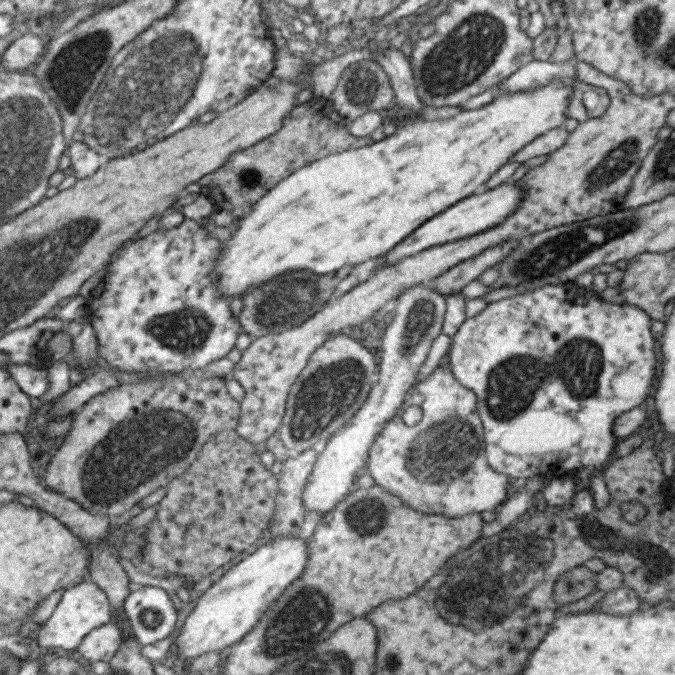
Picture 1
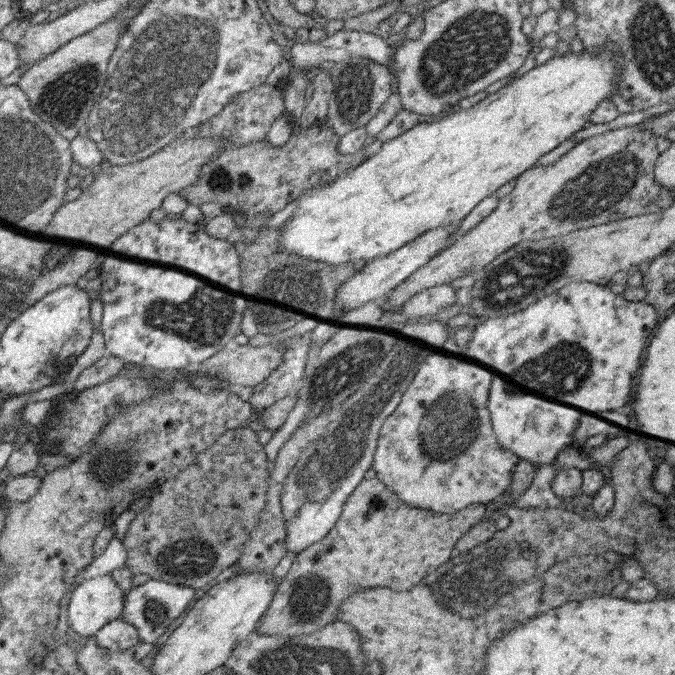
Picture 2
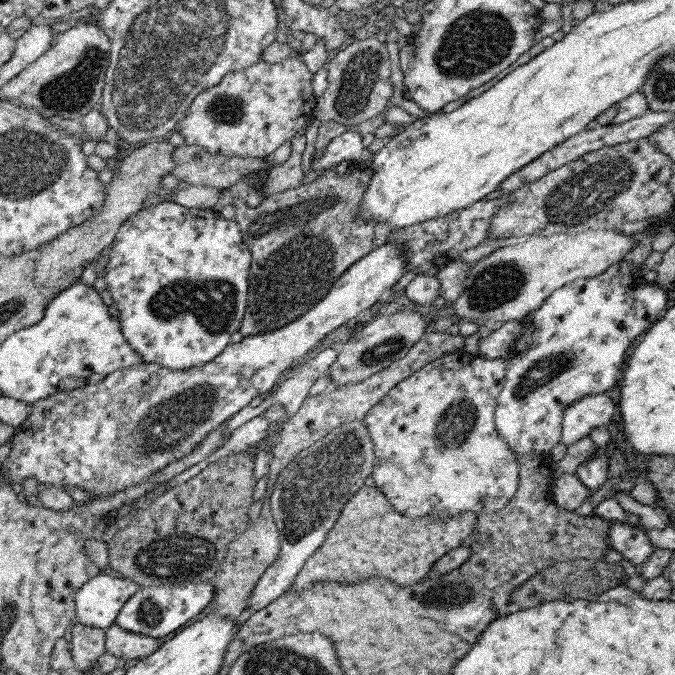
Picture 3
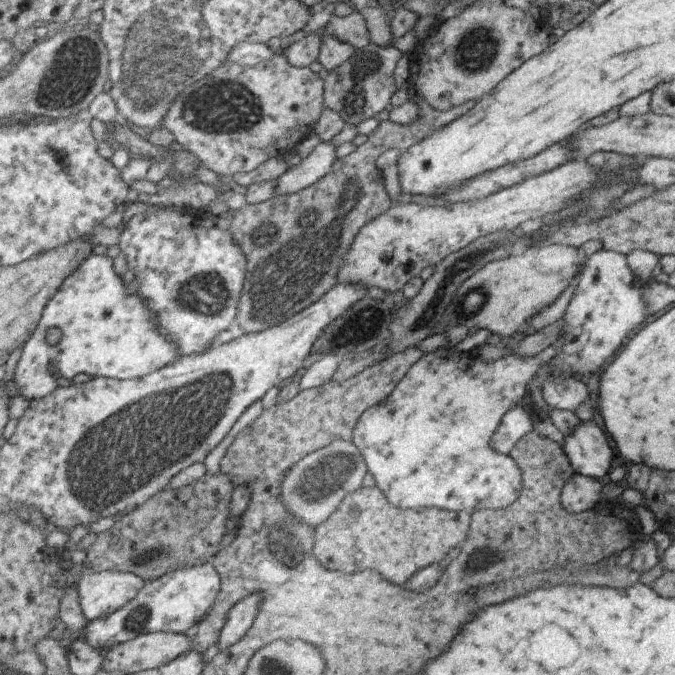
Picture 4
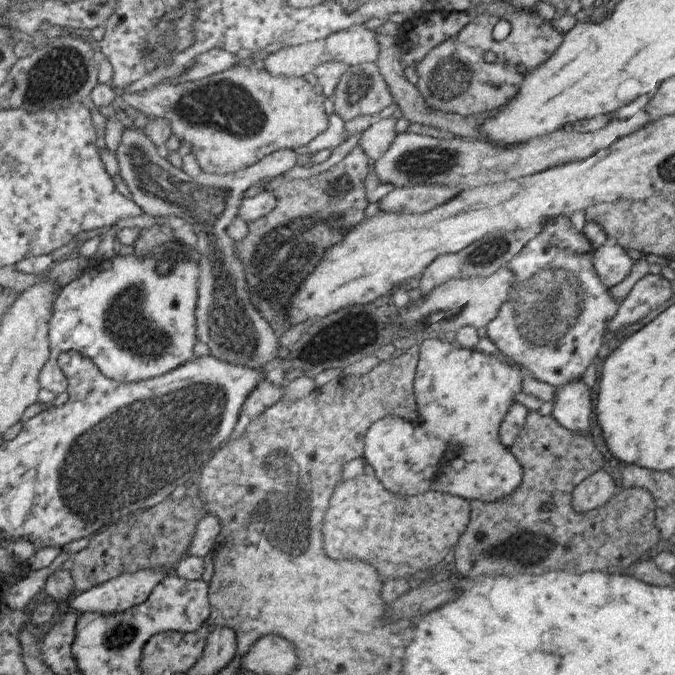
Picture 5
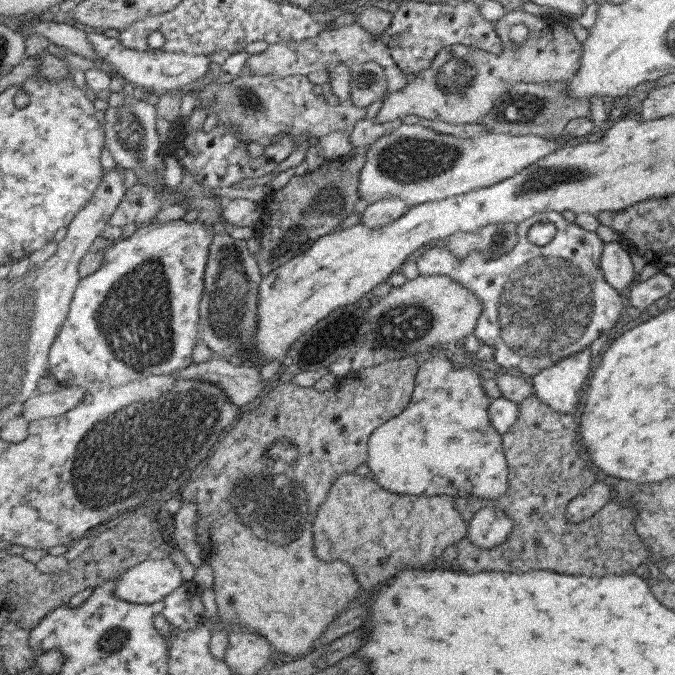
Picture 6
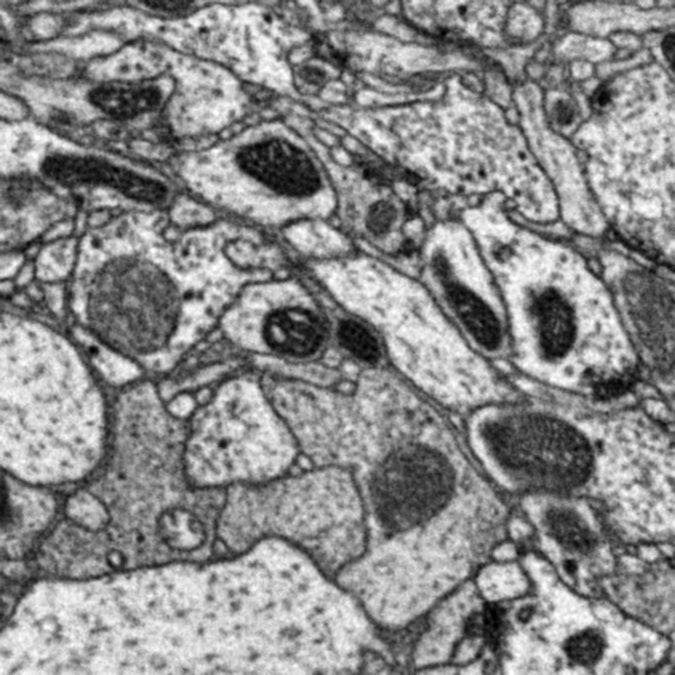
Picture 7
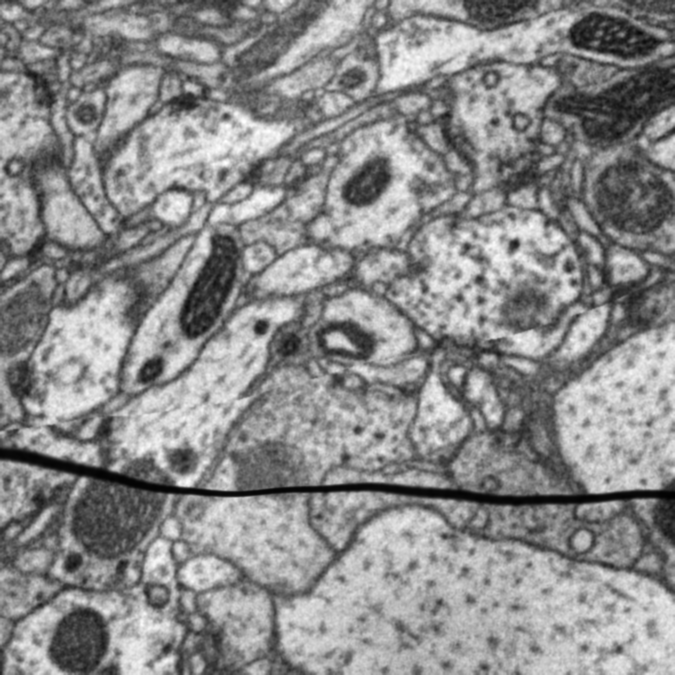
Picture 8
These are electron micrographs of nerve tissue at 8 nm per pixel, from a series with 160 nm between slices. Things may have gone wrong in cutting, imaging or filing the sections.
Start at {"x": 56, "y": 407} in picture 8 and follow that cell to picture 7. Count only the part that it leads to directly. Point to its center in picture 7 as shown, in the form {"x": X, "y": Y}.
{"x": 562, "y": 323}

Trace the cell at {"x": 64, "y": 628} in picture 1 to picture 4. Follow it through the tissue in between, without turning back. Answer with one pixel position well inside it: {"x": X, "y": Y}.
{"x": 103, "y": 593}

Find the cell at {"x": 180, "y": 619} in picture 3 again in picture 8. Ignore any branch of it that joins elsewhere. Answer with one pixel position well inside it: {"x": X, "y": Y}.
{"x": 78, "y": 671}

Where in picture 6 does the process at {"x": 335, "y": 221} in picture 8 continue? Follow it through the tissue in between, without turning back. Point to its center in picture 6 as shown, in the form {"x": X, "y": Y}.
{"x": 414, "y": 164}

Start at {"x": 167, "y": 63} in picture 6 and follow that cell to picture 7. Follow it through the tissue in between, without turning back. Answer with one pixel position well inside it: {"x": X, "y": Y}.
{"x": 570, "y": 47}

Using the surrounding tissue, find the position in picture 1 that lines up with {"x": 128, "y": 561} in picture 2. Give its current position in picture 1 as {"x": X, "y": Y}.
{"x": 126, "y": 566}

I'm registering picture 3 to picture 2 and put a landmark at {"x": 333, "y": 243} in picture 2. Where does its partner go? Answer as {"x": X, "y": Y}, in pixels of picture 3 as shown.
{"x": 337, "y": 233}

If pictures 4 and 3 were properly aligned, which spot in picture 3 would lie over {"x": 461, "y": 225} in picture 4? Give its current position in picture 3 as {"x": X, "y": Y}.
{"x": 461, "y": 225}

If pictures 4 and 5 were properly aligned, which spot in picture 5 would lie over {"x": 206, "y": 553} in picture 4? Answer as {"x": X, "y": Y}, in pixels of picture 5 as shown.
{"x": 202, "y": 558}

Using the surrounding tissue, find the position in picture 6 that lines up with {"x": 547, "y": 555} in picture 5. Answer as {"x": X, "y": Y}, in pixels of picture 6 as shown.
{"x": 543, "y": 560}

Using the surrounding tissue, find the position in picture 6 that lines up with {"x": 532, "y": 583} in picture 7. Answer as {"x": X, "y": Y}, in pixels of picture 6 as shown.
{"x": 142, "y": 583}

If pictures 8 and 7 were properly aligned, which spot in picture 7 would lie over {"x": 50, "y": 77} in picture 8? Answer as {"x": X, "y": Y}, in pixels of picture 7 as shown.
{"x": 614, "y": 73}

